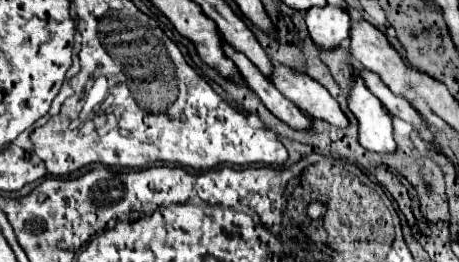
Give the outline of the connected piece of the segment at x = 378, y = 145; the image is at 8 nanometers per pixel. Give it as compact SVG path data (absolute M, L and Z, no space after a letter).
M349 63L353 69L351 91L349 91L349 109L359 119L359 143L367 151L375 153L395 153L397 143L393 139L391 115L383 109L379 99L367 91L367 85L361 83L359 63Z

